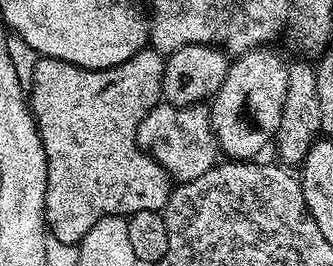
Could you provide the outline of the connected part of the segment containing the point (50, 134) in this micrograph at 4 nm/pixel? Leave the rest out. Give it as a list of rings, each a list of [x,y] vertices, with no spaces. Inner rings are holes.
[[[142,49],[119,65],[92,71],[62,59],[38,58],[31,80],[33,91],[31,87],[27,102],[47,157],[45,226],[52,238],[77,245],[99,220],[108,215],[128,217],[140,211],[164,212],[171,180],[169,174],[138,145],[137,130],[143,117],[162,102],[165,61],[162,52]]]

